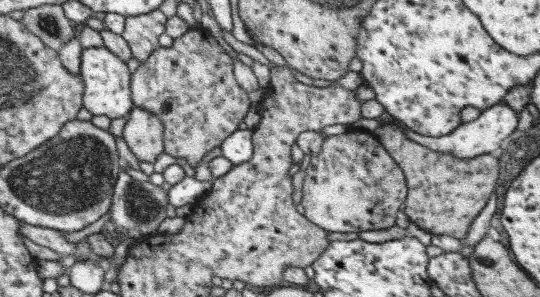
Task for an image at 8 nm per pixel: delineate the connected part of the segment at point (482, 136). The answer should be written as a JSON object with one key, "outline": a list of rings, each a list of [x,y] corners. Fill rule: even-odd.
{"outline":[[[499,102],[483,109],[477,118],[473,121],[461,123],[456,126],[450,133],[443,136],[430,137],[427,135],[417,134],[407,128],[402,128],[406,137],[421,146],[434,150],[436,153],[449,153],[458,159],[470,159],[480,154],[492,153],[500,147],[504,141],[509,140],[510,134],[516,130],[518,114],[515,113],[504,102]]]}

